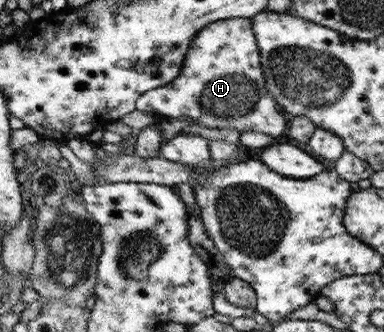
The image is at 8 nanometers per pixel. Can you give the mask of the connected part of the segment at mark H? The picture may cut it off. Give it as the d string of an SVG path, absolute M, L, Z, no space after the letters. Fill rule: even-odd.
M229 18L213 22L197 34L185 58L180 77L168 85L141 94L136 108L164 118L193 119L209 128L233 128L241 134L245 128L269 134L273 138L285 130L285 115L275 98L269 95L267 76L264 74L259 44L249 18Z

